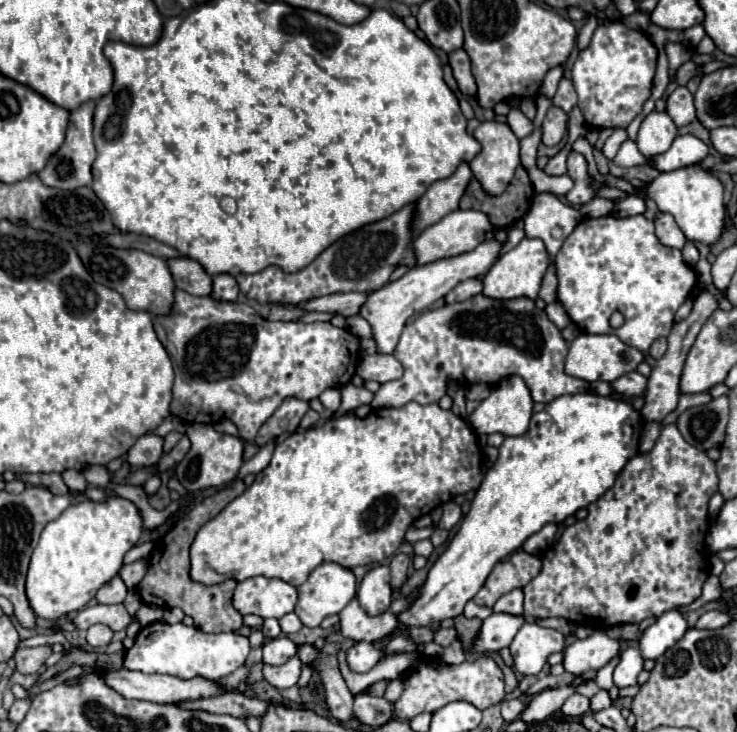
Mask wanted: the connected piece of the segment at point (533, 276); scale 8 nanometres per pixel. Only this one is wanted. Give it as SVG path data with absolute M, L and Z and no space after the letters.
M524 237L514 249L504 253L496 265L486 273L484 277L484 295L496 297L496 299L514 299L514 297L538 297L538 289L542 283L542 277L548 269L548 253L540 239Z

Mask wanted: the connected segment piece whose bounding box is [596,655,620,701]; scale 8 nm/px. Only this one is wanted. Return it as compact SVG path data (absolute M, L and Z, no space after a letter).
M618 655L618 657L614 657L606 667L602 667L602 669L598 671L598 677L596 677L598 687L602 687L602 689L608 691L612 701L619 699L619 689L613 682L613 672L616 665L618 665L618 659L620 659L620 655Z

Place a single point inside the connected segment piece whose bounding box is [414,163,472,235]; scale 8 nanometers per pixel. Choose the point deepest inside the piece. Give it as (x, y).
(443, 196)

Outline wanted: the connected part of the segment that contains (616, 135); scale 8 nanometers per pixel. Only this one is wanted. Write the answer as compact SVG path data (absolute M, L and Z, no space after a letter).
M616 129L616 131L606 139L606 143L604 143L604 155L606 155L608 159L614 159L614 155L618 153L620 145L622 145L626 139L628 139L626 129Z

